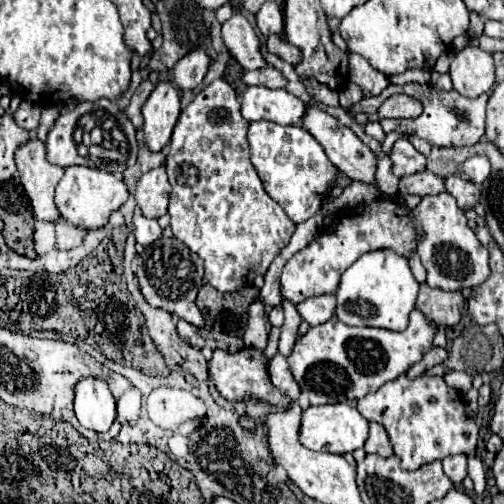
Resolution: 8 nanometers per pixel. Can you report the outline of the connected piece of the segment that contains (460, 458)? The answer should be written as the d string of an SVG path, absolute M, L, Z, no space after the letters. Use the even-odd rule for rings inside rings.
M464 454L446 456L442 460L442 466L444 466L444 474L452 480L454 486L458 486L466 478L466 456Z

